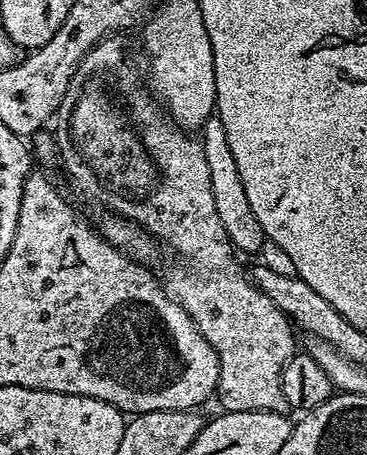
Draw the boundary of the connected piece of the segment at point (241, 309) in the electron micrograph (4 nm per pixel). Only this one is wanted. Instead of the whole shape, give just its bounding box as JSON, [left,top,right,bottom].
[53,34,296,412]

